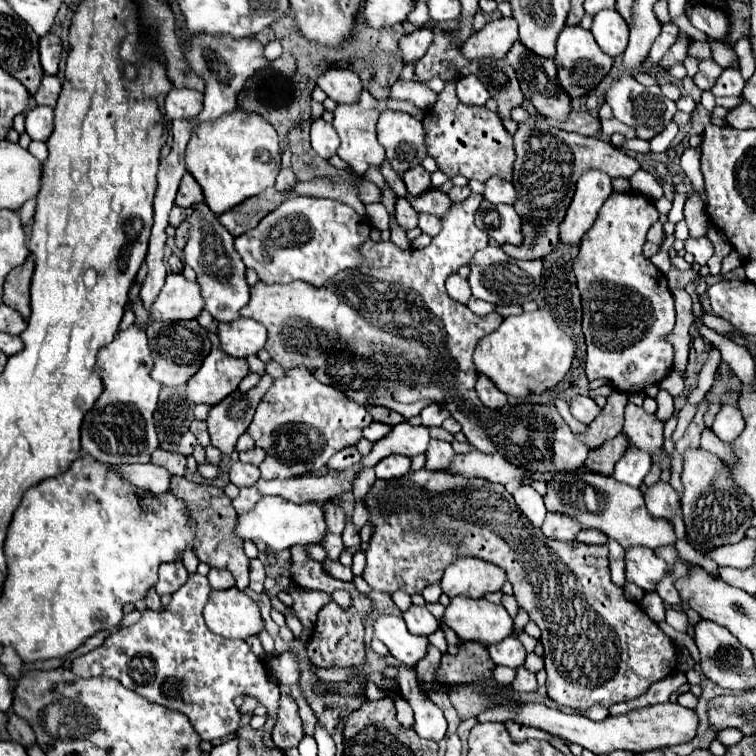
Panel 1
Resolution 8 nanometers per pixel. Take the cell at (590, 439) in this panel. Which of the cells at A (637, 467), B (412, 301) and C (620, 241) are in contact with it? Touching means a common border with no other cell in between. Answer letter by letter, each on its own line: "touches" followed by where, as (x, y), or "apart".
A: apart
B: touches (584, 443)
C: touches (621, 391)

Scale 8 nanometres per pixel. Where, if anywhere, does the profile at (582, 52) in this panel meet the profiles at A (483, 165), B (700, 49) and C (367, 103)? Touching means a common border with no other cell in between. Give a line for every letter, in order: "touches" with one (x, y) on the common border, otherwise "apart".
A: apart
B: apart
C: apart

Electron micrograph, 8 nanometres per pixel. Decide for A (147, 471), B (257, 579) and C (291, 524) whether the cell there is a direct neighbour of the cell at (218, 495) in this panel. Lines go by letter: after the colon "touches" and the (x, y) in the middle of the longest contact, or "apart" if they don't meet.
A: touches (170, 482)
B: touches (249, 572)
C: touches (232, 530)

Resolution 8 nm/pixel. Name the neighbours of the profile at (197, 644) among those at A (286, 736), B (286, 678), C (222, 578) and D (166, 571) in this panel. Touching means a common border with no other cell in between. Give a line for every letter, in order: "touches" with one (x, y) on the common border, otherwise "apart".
A: touches (275, 719)
B: touches (271, 676)
C: touches (208, 582)
D: touches (181, 585)

